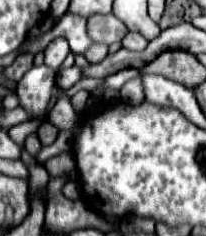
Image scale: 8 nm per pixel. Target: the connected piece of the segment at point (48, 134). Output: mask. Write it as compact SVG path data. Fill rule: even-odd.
M43 122L41 126L39 126L39 130L37 130L37 134L39 134L39 140L41 140L41 144L45 144L45 146L49 146L49 144L53 144L55 140L57 140L57 128L51 124L51 122Z

